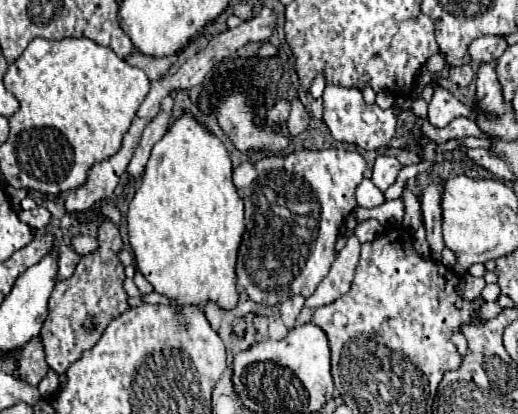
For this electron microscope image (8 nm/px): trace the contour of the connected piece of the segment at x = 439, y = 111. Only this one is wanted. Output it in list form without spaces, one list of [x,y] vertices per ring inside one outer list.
[[[438,86],[432,100],[430,100],[430,106],[428,106],[428,122],[436,128],[444,128],[448,126],[454,118],[459,116],[466,117],[472,121],[475,121],[480,113],[475,112],[472,108],[466,108],[460,100],[456,100],[446,88]]]

